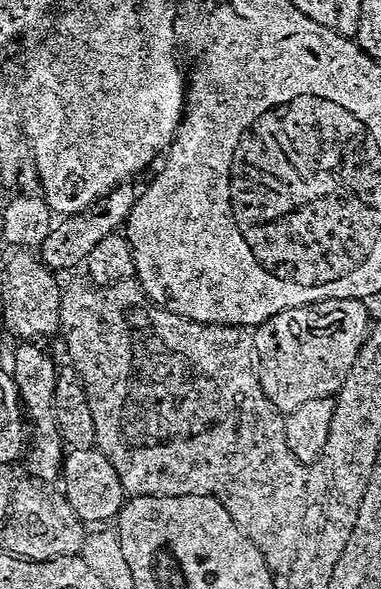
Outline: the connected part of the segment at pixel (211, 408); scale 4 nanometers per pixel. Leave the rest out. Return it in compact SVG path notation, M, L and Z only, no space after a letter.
M135 278L123 279L105 287L98 287L91 281L76 283L65 290L60 297L60 331L64 335L64 347L68 350L71 370L80 378L90 405L92 424L96 434L96 447L105 455L118 473L118 479L129 496L157 495L158 497L182 497L183 495L209 495L214 497L234 517L234 525L242 529L262 553L262 557L273 569L287 568L292 562L292 552L298 545L302 529L302 517L306 513L306 489L308 488L308 467L290 453L286 445L284 415L262 393L260 373L256 365L254 334L246 327L231 327L221 323L199 323L190 321L178 313L163 311L151 303L148 295Z

